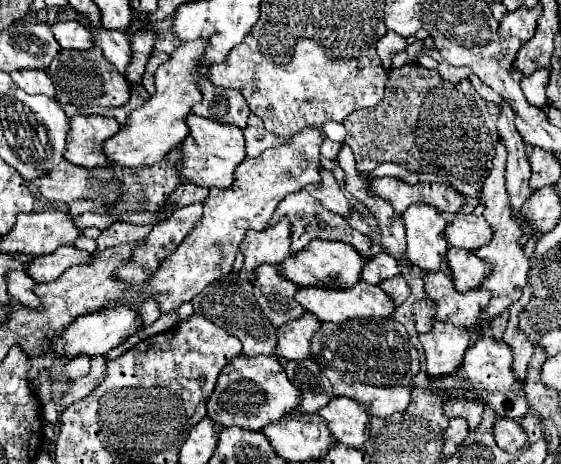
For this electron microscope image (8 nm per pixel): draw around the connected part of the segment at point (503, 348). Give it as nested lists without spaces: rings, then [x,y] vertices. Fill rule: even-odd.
[[[484,328],[474,346],[468,348],[460,368],[456,368],[456,372],[452,372],[452,376],[440,376],[440,380],[432,380],[428,384],[428,390],[432,392],[440,392],[442,396],[446,396],[446,400],[454,400],[454,398],[476,398],[480,402],[484,402],[484,406],[492,408],[496,412],[496,416],[504,416],[504,418],[512,418],[512,420],[520,420],[528,410],[528,402],[524,396],[524,390],[520,388],[520,384],[514,380],[512,370],[512,350],[508,348],[508,344],[504,344],[502,340],[496,342],[492,338],[492,332],[488,328]],[[474,392],[478,396],[474,396]],[[506,394],[514,394],[516,396],[506,396]]]

